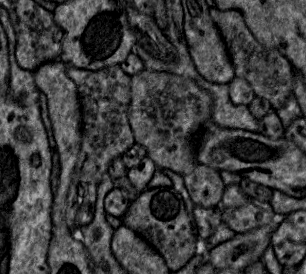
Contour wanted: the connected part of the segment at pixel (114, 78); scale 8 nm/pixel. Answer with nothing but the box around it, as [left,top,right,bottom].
[64,64,135,230]

